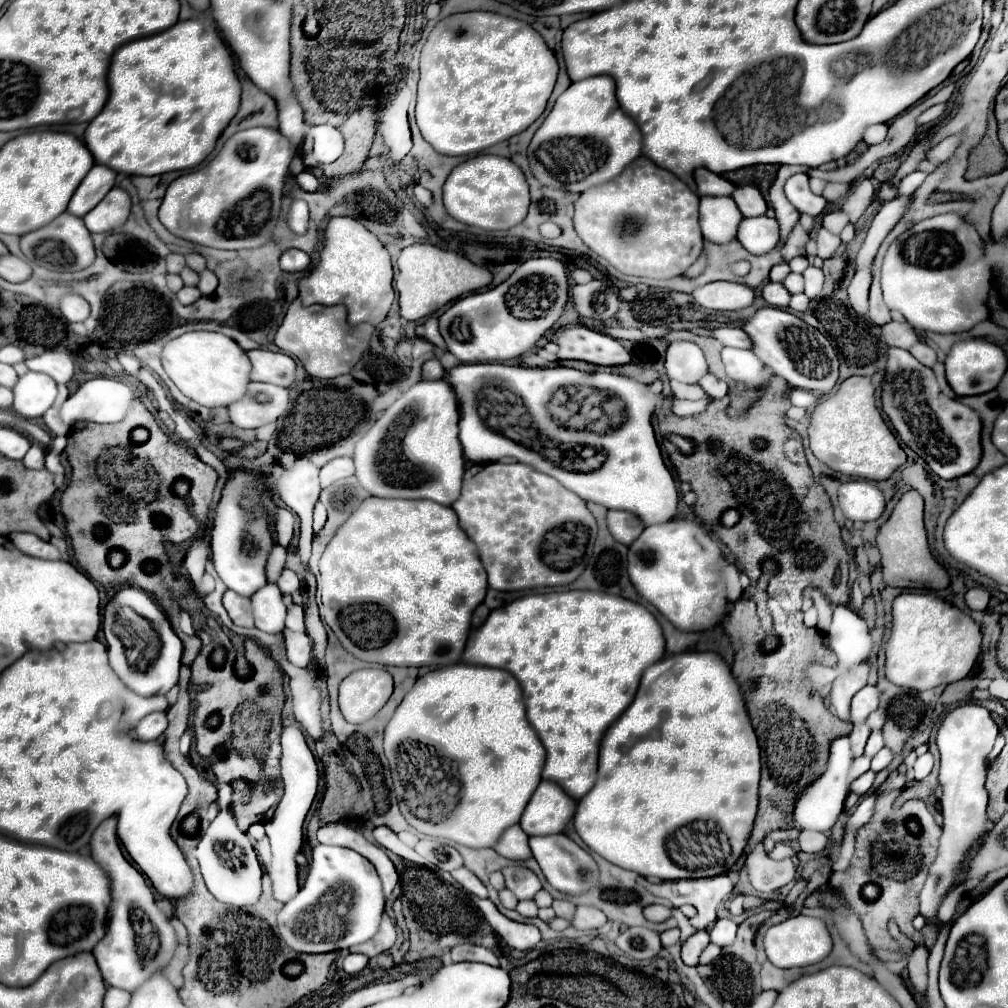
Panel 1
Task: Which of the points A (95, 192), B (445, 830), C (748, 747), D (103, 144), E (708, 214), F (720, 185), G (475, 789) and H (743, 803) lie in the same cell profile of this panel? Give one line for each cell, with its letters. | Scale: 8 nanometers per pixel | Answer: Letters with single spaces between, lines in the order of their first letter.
A
B G
C H
D
E
F

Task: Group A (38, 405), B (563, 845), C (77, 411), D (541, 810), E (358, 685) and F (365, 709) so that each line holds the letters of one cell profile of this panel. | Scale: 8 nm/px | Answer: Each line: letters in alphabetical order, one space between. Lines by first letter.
A
B
C
D
E F

